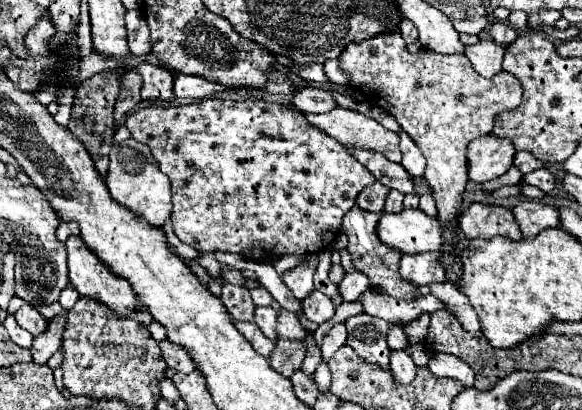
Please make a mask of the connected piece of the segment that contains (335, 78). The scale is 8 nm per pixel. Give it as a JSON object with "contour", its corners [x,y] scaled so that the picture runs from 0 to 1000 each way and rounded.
{"contour":[[[567,144],[567,149],[557,154],[557,183],[564,188],[567,202],[601,207],[601,193],[598,193],[598,183],[584,168],[584,149],[581,149],[581,144]]]}

